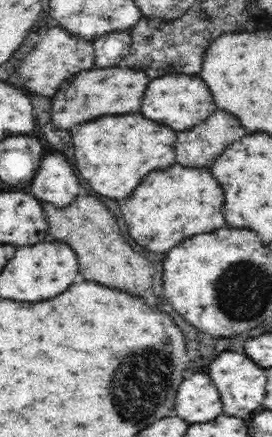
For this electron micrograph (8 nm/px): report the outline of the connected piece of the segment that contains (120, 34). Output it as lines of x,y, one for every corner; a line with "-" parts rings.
115,31
95,39
93,47
95,47
97,67
119,65
119,61
131,51
131,35
129,31

